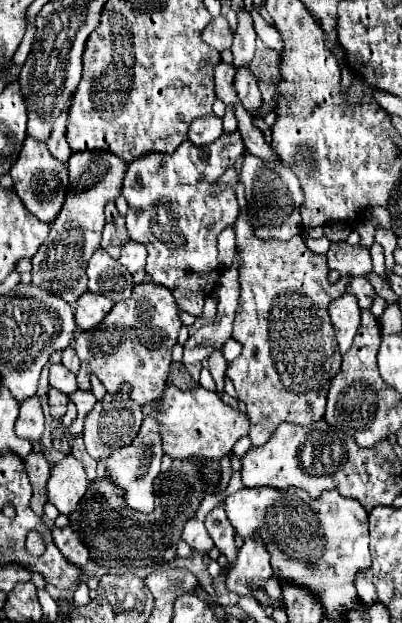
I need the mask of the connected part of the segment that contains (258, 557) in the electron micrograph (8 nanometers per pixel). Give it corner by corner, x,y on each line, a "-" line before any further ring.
244,539
238,557
226,575
226,587
238,597
254,597
254,591
264,589
264,583
270,577
270,555
264,549
264,543
258,539

